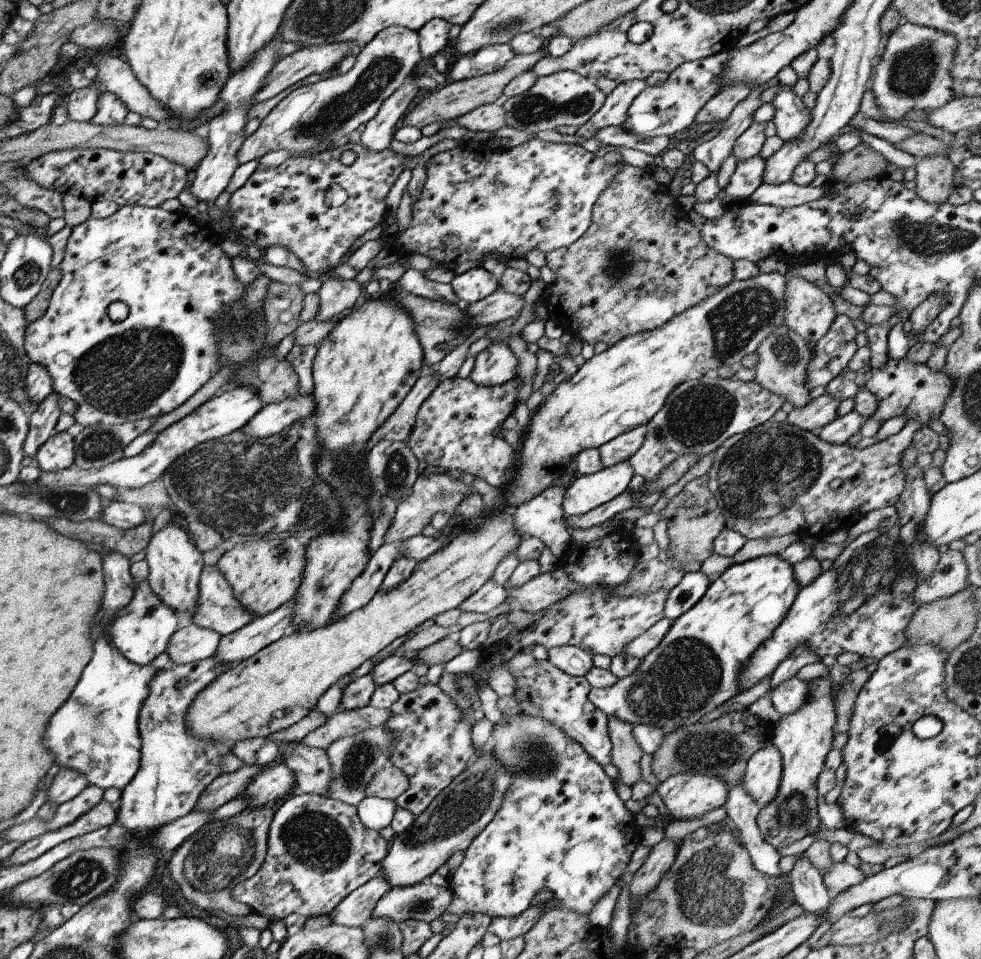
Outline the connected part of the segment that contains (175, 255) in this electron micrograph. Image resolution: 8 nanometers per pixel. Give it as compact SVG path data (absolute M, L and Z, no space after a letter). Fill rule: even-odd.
M125 205L119 207L112 215L104 219L87 217L81 224L72 227L67 242L64 246L64 253L58 269L61 278L53 289L52 297L49 299L49 306L45 309L44 315L27 324L24 330L23 348L31 363L42 366L51 379L52 390L61 396L67 396L76 405L71 415L74 422L79 426L116 426L123 423L130 423L141 419L155 419L162 414L167 414L182 405L204 382L207 382L218 370L218 354L216 342L220 339L221 333L227 331L247 331L252 327L251 318L249 321L235 318L225 325L220 318L223 315L231 314L233 304L240 303L244 295L244 286L233 274L230 258L221 252L218 236L206 223L198 223L192 220L191 213L176 210L166 212L158 207L142 207L139 205ZM115 301L127 305L128 314L122 321L111 321L107 317L107 306Z

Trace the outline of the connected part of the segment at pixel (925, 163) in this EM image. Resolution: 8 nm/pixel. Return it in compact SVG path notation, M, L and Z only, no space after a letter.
M940 154L925 156L915 164L914 191L921 200L940 203L947 200L950 190L955 187L956 172L948 157Z

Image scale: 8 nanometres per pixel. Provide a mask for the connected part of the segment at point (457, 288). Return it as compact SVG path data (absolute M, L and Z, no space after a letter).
M478 266L454 276L450 285L454 294L466 305L490 295L498 287L498 280L482 266Z

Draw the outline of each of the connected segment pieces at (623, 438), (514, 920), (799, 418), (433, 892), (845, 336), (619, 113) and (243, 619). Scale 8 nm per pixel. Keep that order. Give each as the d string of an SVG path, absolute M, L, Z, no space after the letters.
M645 425L630 428L598 447L601 464L605 467L627 461L644 443Z
M551 895L544 903L530 904L517 916L493 917L487 925L487 931L494 933L500 940L509 940L523 936L535 922L538 921L551 907L557 906L558 900Z
M823 393L818 398L807 401L802 407L793 407L786 414L785 422L801 430L816 432L836 418L835 409L838 402L833 396Z
M428 881L389 889L376 902L367 921L373 917L389 917L398 923L407 919L429 923L446 912L451 899L449 887L432 885Z
M835 314L829 328L811 346L812 355L805 366L806 382L803 381L808 391L814 386L824 387L834 376L845 370L847 362L858 348L854 342L856 333L847 315Z
M641 79L630 80L619 83L604 98L601 108L590 116L576 129L576 135L581 138L591 138L603 127L621 125L626 119L626 110L630 107L631 101L646 87L645 81Z
M202 565L198 578L198 603L192 623L226 635L245 626L254 615L247 612L233 596L232 588L215 565Z

